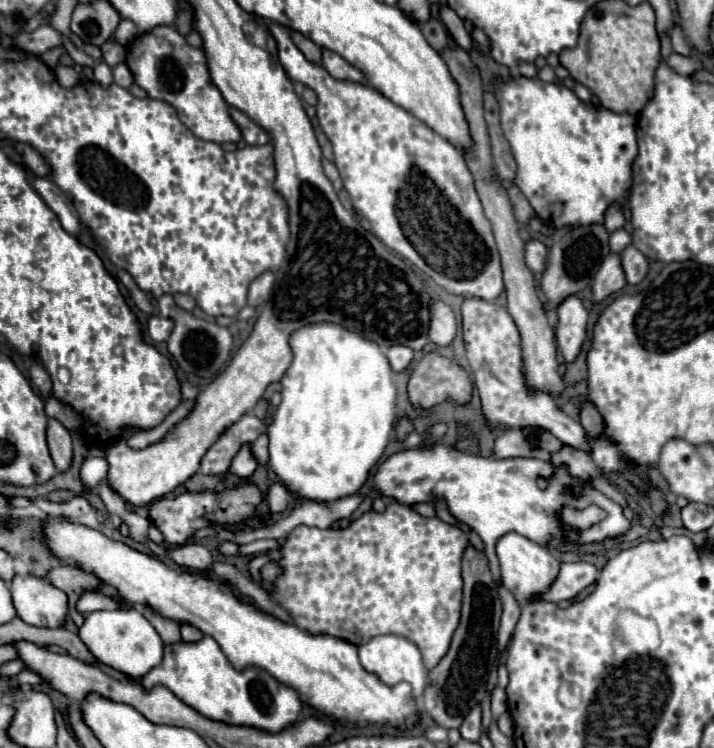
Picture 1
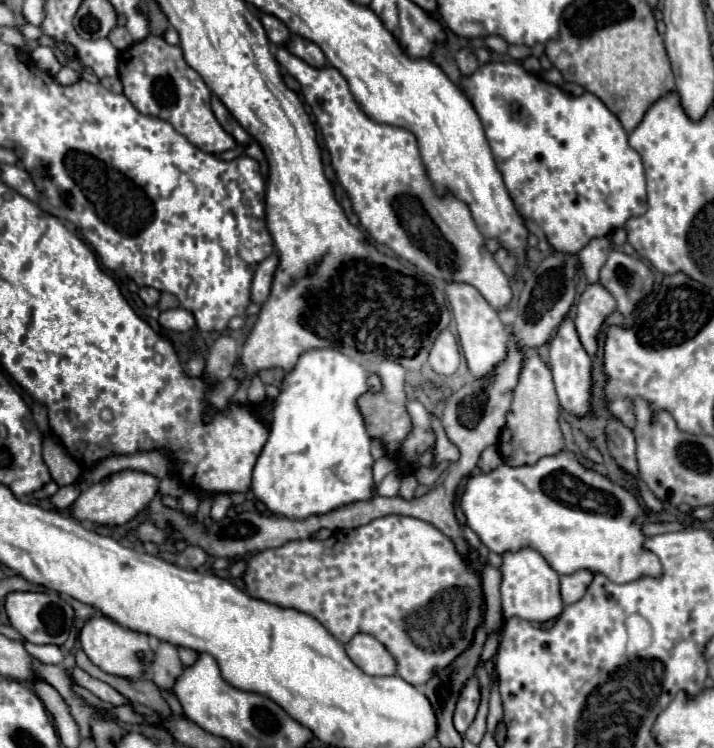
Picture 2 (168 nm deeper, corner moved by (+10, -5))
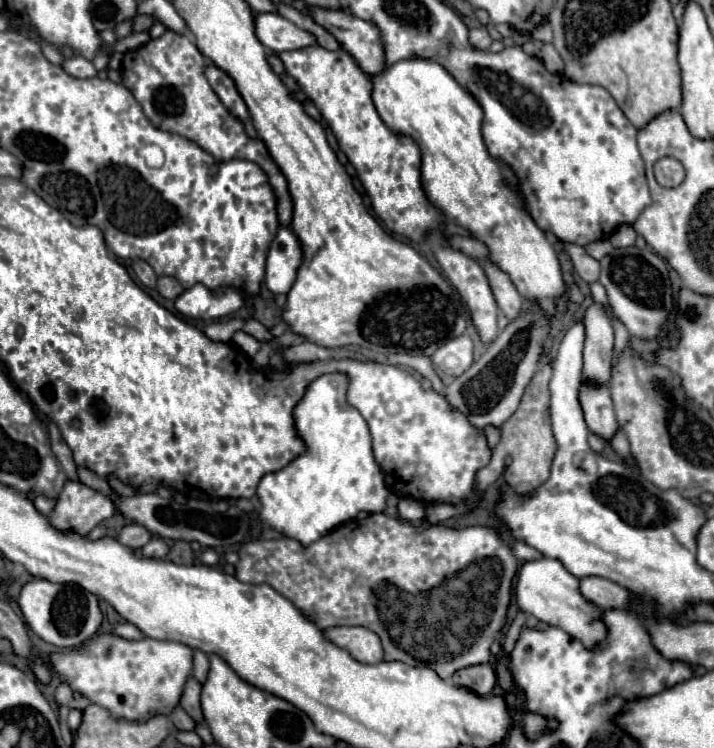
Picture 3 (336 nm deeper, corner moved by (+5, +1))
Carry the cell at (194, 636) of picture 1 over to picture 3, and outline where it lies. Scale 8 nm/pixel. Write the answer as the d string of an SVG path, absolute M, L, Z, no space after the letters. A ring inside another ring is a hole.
M195 650L195 656L193 656L193 676L195 676L195 680L199 684L205 684L207 672L209 672L209 658L207 658L207 654L203 654L201 650Z

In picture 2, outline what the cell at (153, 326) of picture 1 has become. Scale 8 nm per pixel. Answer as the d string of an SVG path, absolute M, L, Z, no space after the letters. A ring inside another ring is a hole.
M174 308L174 310L164 310L160 312L158 324L164 330L174 330L174 332L186 332L190 328L194 328L194 316L192 312L184 310L184 308Z

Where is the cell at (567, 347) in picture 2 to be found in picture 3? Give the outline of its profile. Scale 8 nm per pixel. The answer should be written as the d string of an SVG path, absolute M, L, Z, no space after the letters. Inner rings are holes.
M581 384L581 406L585 414L585 422L589 430L597 436L601 436L605 442L609 442L615 432L619 430L613 402L609 396L607 386L595 386L595 384Z

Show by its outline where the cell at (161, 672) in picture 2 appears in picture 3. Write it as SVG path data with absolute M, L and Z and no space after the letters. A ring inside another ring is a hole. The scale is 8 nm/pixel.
M195 678L187 680L183 698L181 698L181 708L195 720L195 722L203 722L203 712L201 712L201 684Z

